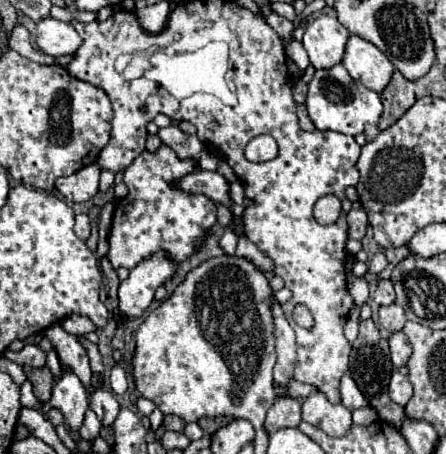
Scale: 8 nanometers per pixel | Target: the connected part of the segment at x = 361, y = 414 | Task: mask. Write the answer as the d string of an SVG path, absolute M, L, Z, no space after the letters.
M359 408L353 412L353 424L361 424L361 426L371 426L379 420L377 410L375 408Z

